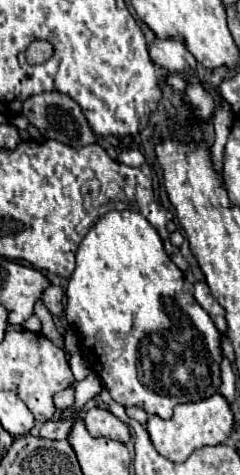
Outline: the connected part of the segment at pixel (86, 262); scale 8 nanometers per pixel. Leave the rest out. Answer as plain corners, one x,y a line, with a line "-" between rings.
108,211
90,231
88,235
82,239
78,251
76,251
76,269
70,275
68,281
68,289
66,289
66,319
68,323
72,323
78,333
82,335
82,355
88,361
88,365
92,367
92,371
96,371
102,377
104,387
108,389
108,393
112,395
112,399
124,407
136,405
142,407
148,415
160,415
162,419
170,419
172,417
172,407
178,403
190,403
190,401
200,401
206,399
210,395
214,395
220,387
220,361
222,361
222,349
220,349
220,337
218,337
218,329
212,323
212,319
208,317
208,313
196,303
196,299
188,293
188,289
184,287
184,275
182,271
170,261
170,257
164,253
162,241
156,233
156,229
140,215
134,211

